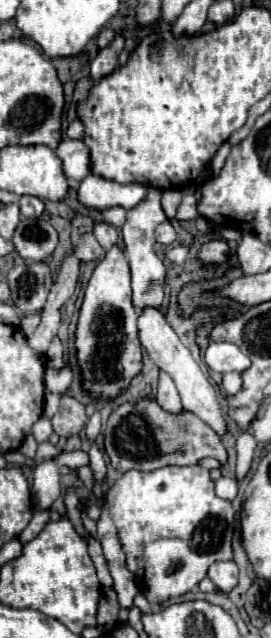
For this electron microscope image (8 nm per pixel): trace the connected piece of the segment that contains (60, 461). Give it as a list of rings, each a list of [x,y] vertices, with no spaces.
[[[83,449],[67,451],[67,453],[61,453],[55,459],[55,463],[57,465],[67,465],[67,467],[83,467],[83,465],[89,465],[89,455]]]

